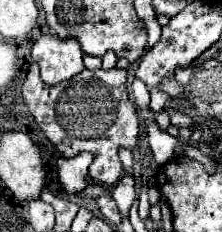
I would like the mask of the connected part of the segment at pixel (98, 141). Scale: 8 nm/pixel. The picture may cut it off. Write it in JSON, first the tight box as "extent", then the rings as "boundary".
{"extent":[23,63,139,187],"boundary":[[[31,63],[27,79],[23,83],[23,101],[29,107],[35,123],[47,135],[47,139],[55,145],[61,157],[71,159],[83,151],[91,151],[95,155],[89,165],[89,177],[95,183],[113,187],[123,175],[123,167],[119,161],[119,149],[135,149],[139,139],[139,117],[137,105],[129,101],[127,95],[127,71],[125,69],[109,69],[109,71],[81,71],[73,79],[59,85],[45,85],[39,77],[39,65]]]}

